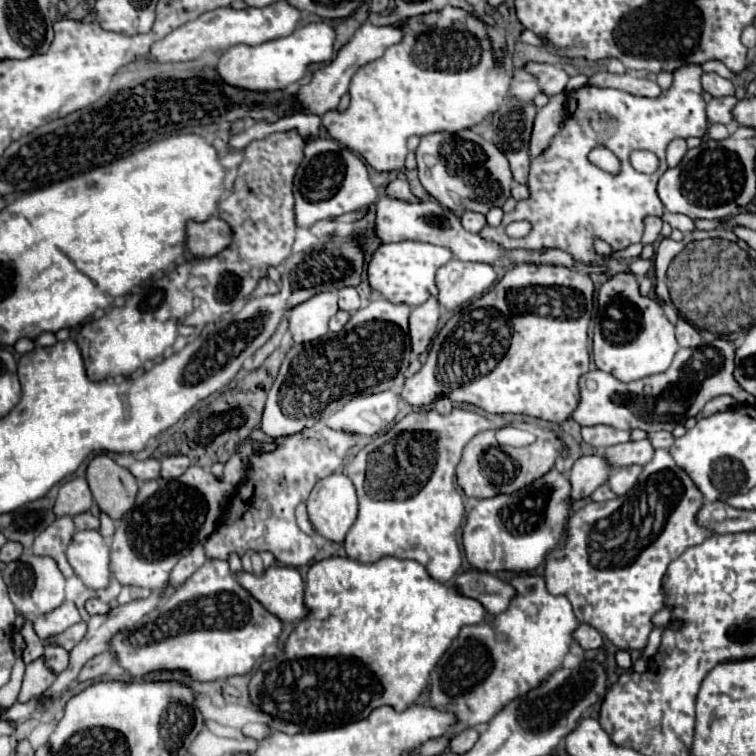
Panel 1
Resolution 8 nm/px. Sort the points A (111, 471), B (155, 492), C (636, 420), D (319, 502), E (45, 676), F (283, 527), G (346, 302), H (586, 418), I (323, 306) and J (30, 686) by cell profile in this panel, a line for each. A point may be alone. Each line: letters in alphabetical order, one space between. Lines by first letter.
A
B
C H
D
E J
F
G
I

